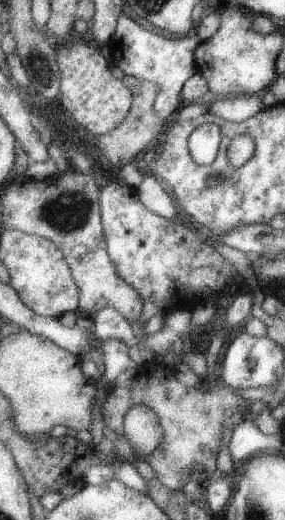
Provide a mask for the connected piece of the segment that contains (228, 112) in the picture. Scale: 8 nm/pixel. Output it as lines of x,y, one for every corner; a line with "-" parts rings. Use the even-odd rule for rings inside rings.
257,94
223,98
206,107
212,115
223,118
223,120
240,123
245,119
251,118
261,109
267,108
260,102
260,96
260,94

